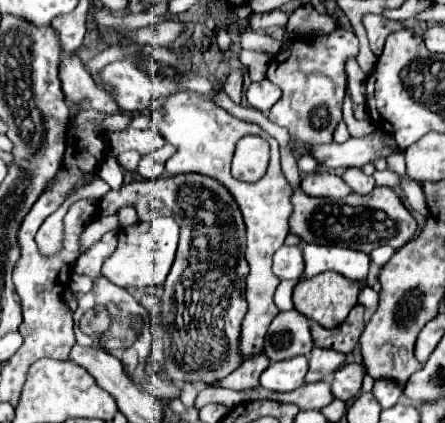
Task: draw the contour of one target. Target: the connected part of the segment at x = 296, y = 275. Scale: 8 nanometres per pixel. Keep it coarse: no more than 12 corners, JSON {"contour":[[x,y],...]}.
{"contour":[[281,246],[273,256],[273,274],[299,280],[301,246]]}

